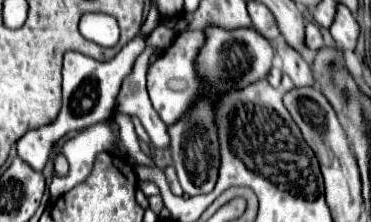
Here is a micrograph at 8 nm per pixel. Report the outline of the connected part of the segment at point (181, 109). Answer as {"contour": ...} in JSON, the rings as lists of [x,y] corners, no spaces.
{"contour":[[[183,31],[183,33],[177,33],[177,37],[171,43],[171,47],[165,49],[165,53],[161,57],[157,57],[149,65],[147,91],[149,91],[149,97],[151,97],[151,103],[153,103],[155,111],[159,113],[159,117],[167,125],[173,125],[175,121],[181,121],[205,97],[205,87],[211,87],[199,75],[197,65],[195,65],[195,57],[199,55],[197,51],[199,51],[199,47],[205,45],[205,39],[207,37],[205,37],[203,31]]]}

